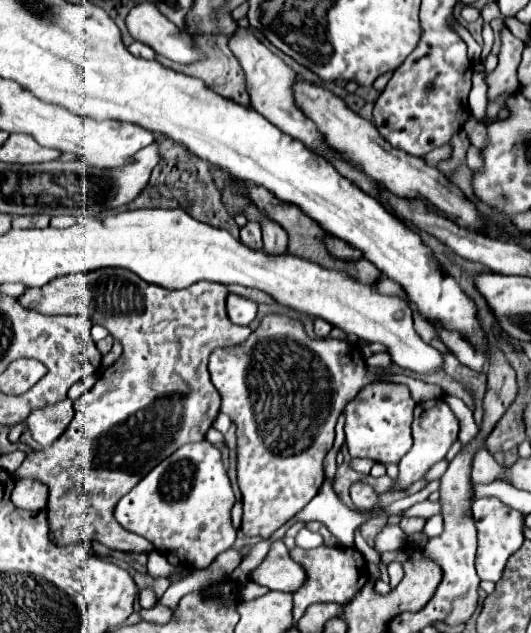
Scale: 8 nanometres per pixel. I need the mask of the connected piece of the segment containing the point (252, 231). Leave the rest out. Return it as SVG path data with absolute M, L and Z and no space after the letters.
M248 221L242 229L240 229L240 239L248 245L254 247L262 247L262 233L260 233L260 225L256 221Z

